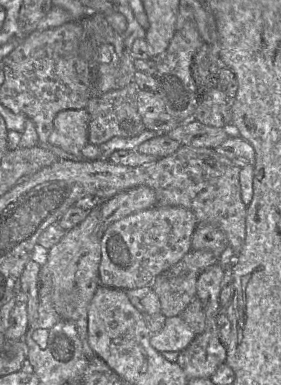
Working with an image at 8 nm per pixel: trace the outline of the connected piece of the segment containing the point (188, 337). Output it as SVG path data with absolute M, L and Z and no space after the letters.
M180 315L166 318L164 327L150 337L151 346L158 352L181 352L196 337Z

